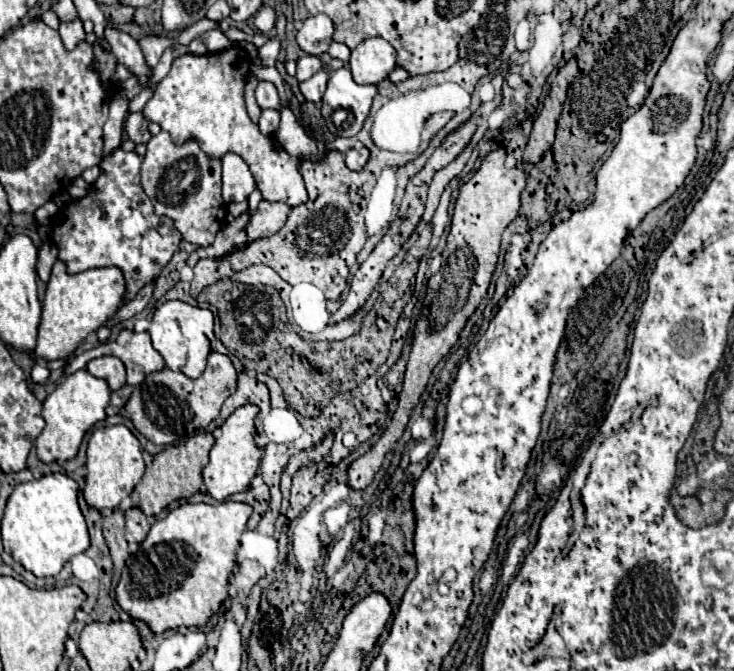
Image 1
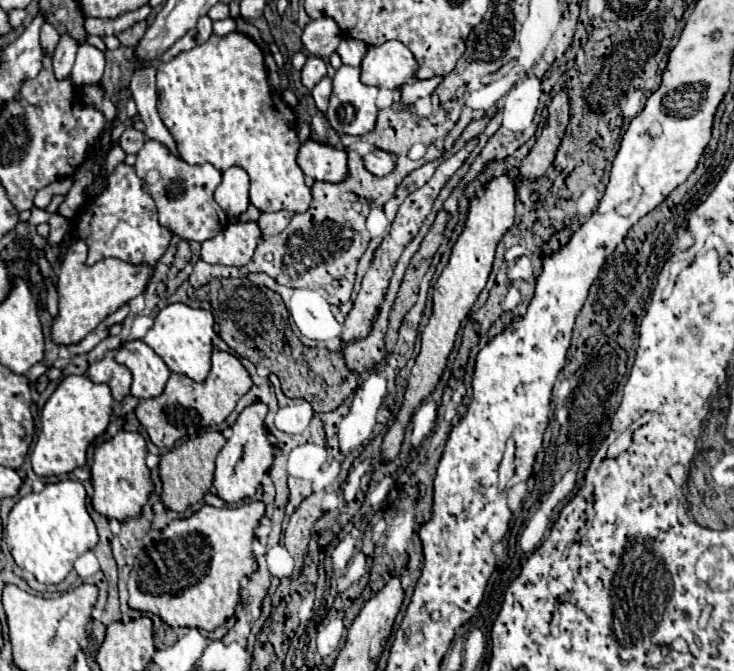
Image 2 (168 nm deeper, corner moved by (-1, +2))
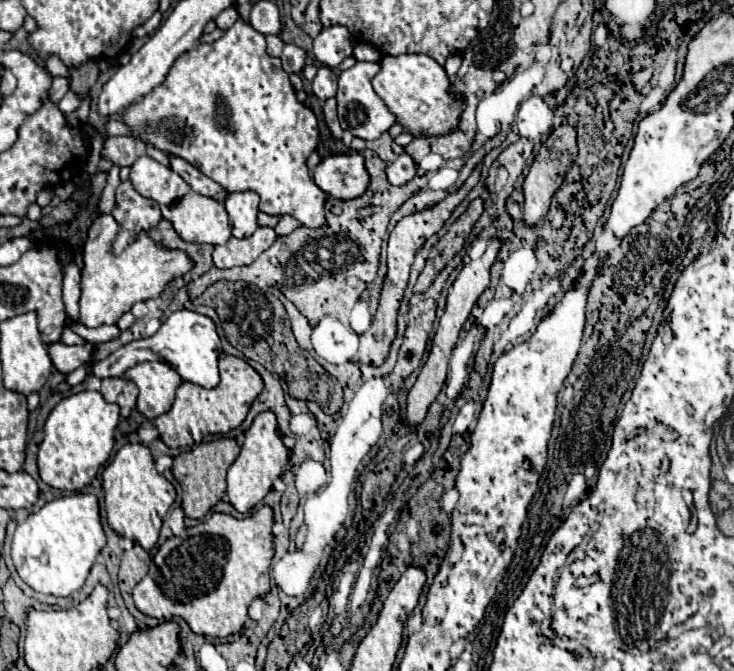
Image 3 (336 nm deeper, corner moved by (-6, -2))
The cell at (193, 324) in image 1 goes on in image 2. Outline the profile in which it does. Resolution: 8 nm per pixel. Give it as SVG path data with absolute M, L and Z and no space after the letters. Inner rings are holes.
M169 304L157 314L153 328L141 340L163 358L171 372L185 374L195 382L203 382L211 370L213 336L213 314L209 310L189 308L185 304Z

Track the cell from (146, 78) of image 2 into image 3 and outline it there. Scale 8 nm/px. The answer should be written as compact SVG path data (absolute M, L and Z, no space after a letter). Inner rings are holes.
M166 154L168 160L170 160L170 166L174 172L178 172L190 186L194 192L198 194L206 194L206 196L212 196L212 198L218 198L220 202L224 202L226 198L226 190L222 186L218 186L214 180L210 180L208 176L204 176L198 168L194 168L190 162L186 162L184 158L180 156L174 156L174 154Z

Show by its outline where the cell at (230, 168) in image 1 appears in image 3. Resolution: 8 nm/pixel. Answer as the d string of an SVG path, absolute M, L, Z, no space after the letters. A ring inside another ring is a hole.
M252 190L246 192L230 192L226 196L226 212L232 224L232 236L248 238L256 232L256 216L258 216L258 194Z

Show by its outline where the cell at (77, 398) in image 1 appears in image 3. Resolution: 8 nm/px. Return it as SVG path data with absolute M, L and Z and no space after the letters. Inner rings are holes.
M82 390L58 402L44 424L44 440L38 450L38 470L42 482L58 490L82 490L108 460L114 448L114 430L118 420L120 408L106 402L100 392Z

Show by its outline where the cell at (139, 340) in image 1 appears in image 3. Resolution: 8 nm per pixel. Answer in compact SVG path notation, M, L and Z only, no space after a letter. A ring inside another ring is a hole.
M162 362L136 364L124 372L124 378L138 386L138 410L148 420L154 420L156 416L170 410L176 388L182 382L178 372L170 364Z

